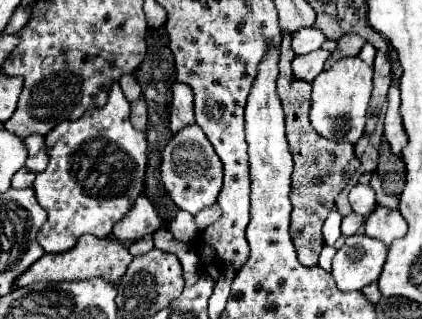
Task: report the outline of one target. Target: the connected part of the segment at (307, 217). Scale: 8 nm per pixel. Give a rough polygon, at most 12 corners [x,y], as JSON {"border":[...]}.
{"border":[[283,32],[277,96],[293,154],[291,238],[315,266],[323,222],[351,176],[331,176],[309,122],[311,82],[293,76]]}

